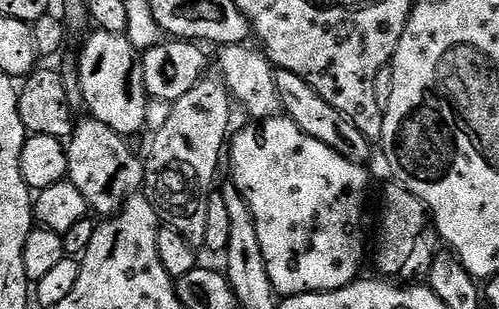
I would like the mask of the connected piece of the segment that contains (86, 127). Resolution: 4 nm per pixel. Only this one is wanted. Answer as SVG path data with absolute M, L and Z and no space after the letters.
M93 117L85 118L79 118L75 122L74 131L66 143L68 182L76 185L80 193L84 193L86 206L95 216L117 215L132 196L143 190L144 163L130 152L130 147L126 144L129 142L112 129L108 129L104 121Z

